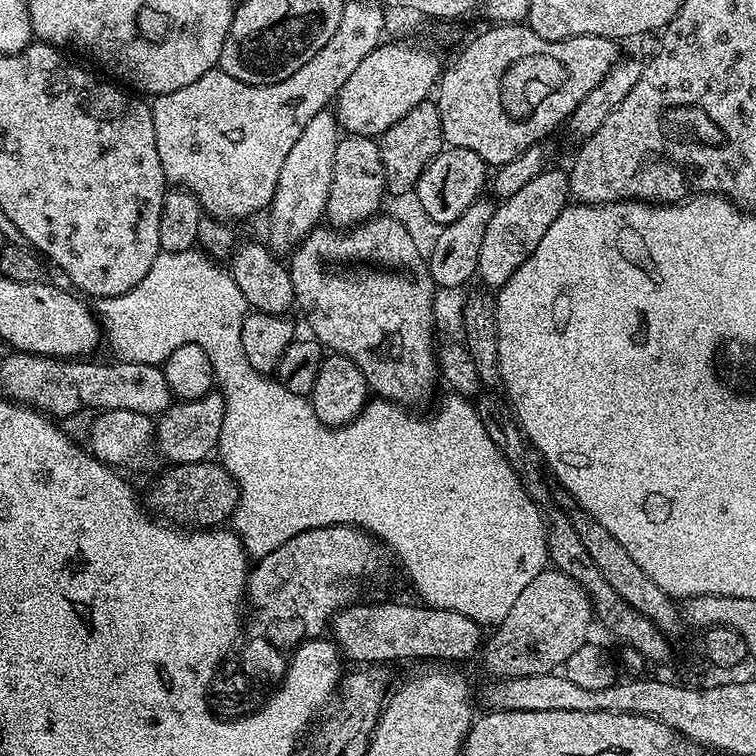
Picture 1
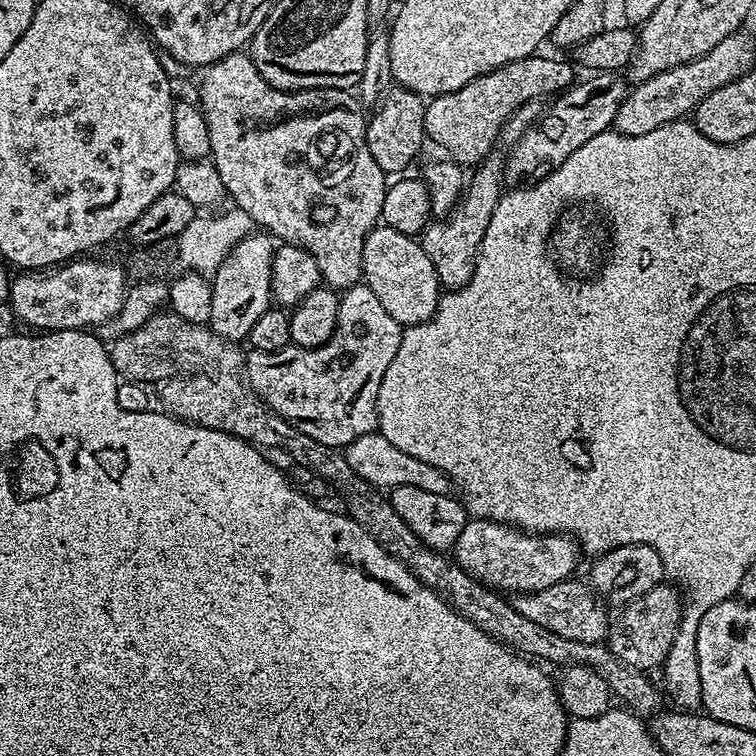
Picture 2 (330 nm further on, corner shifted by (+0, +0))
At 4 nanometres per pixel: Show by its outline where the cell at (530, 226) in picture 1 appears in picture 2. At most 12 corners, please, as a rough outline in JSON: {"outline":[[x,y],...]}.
{"outline":[[741,30],[635,85],[615,131],[650,134],[753,67]]}

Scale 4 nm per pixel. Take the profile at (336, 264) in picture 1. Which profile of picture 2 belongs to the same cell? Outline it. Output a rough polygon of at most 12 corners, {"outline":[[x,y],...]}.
{"outline":[[251,55],[198,103],[232,204],[361,283],[386,174],[343,87],[285,90]]}

